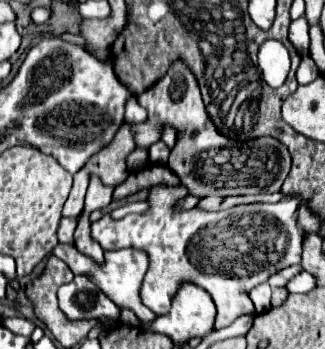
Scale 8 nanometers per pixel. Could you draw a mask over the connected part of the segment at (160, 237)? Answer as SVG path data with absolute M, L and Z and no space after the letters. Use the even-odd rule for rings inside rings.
M186 186L152 188L148 198L150 210L144 216L128 214L122 220L112 220L104 214L92 224L90 236L102 244L102 250L138 248L148 252L150 268L144 276L140 298L156 316L168 312L180 284L192 282L212 296L218 310L214 330L220 330L242 314L254 314L252 300L248 298L254 286L266 282L274 272L286 266L300 264L304 230L296 222L298 200L284 198L276 204L246 204L222 212L204 212L198 208L174 210L176 200L186 194ZM228 248L232 248L234 268L240 270L228 270Z

